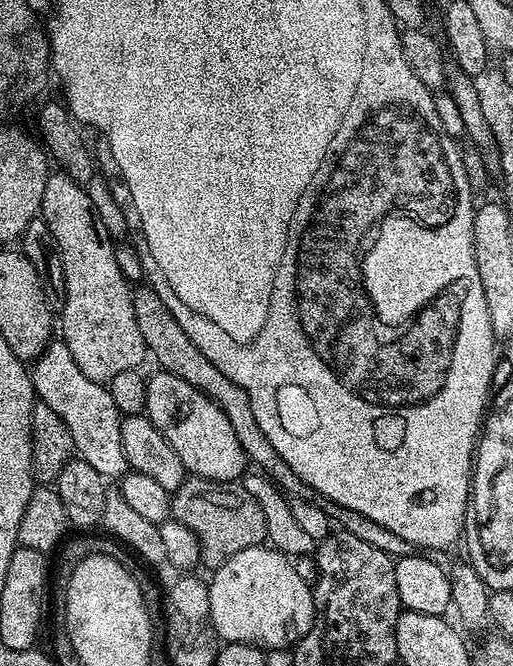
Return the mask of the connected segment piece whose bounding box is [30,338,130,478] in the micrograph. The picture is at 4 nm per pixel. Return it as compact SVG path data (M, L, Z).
M53 339L44 347L44 353L36 357L30 368L30 375L37 401L50 406L50 410L54 410L54 414L58 414L62 422L66 422L75 455L90 462L90 466L94 466L94 470L98 470L98 474L105 478L126 475L130 469L122 450L122 414L118 406L114 406L111 391L82 374L78 362L74 362L74 354L70 354L70 346L66 346L63 339Z

